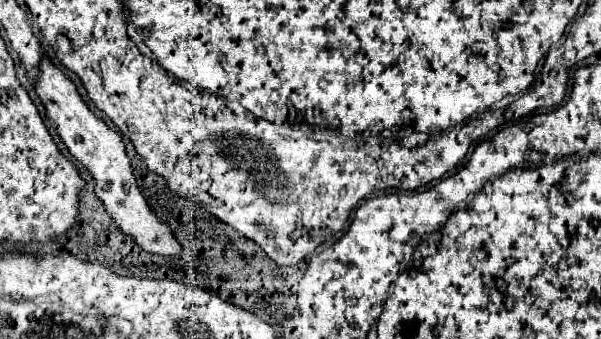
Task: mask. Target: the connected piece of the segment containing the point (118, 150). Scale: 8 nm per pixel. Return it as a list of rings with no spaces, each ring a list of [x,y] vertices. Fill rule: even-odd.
[[[44,57],[44,61],[40,65],[42,67],[40,67],[38,81],[34,81],[36,93],[42,99],[48,117],[56,123],[58,135],[62,137],[68,151],[96,179],[94,193],[104,203],[104,209],[108,211],[112,221],[118,225],[118,229],[122,233],[132,237],[132,241],[140,249],[144,249],[148,253],[154,253],[154,255],[164,255],[164,257],[176,257],[178,259],[182,255],[182,247],[176,241],[176,237],[172,235],[172,229],[156,217],[156,213],[148,207],[144,195],[140,193],[120,135],[114,129],[110,129],[104,121],[100,121],[86,107],[80,93],[76,91],[76,85],[58,67],[54,67],[48,57]]]

